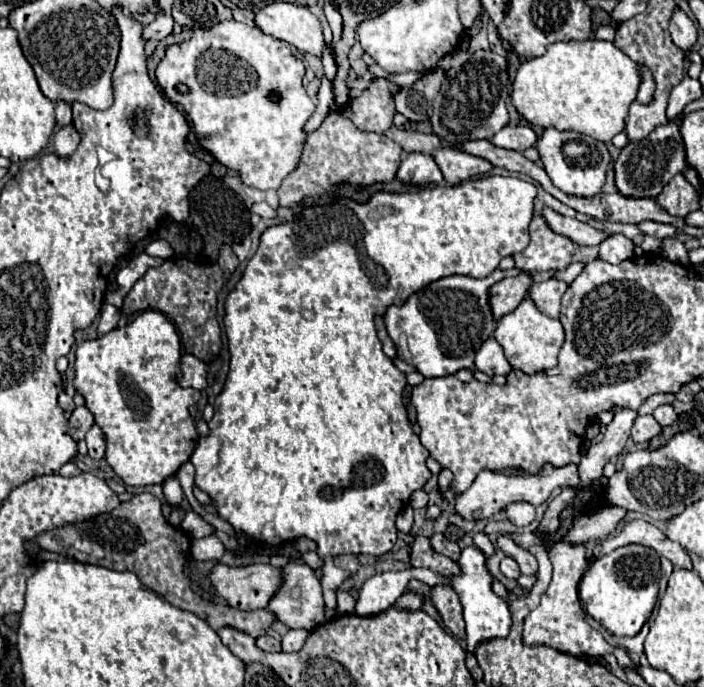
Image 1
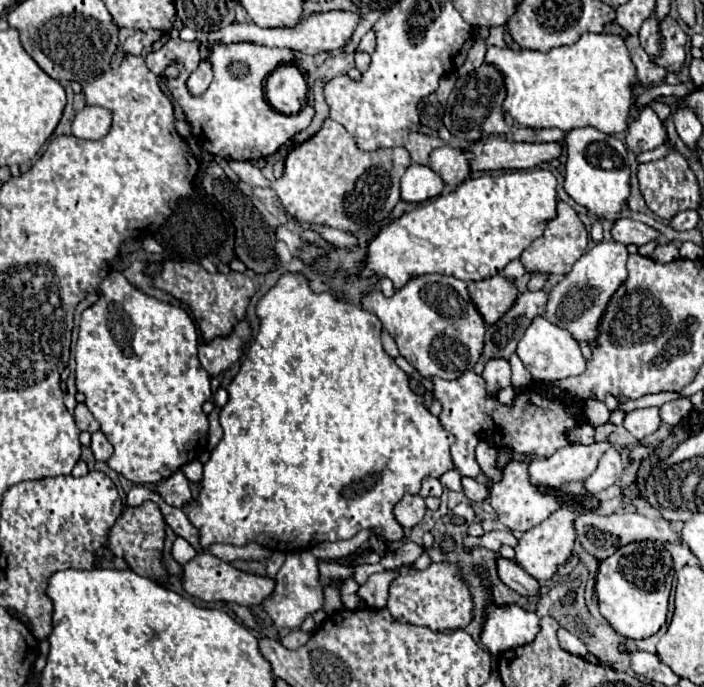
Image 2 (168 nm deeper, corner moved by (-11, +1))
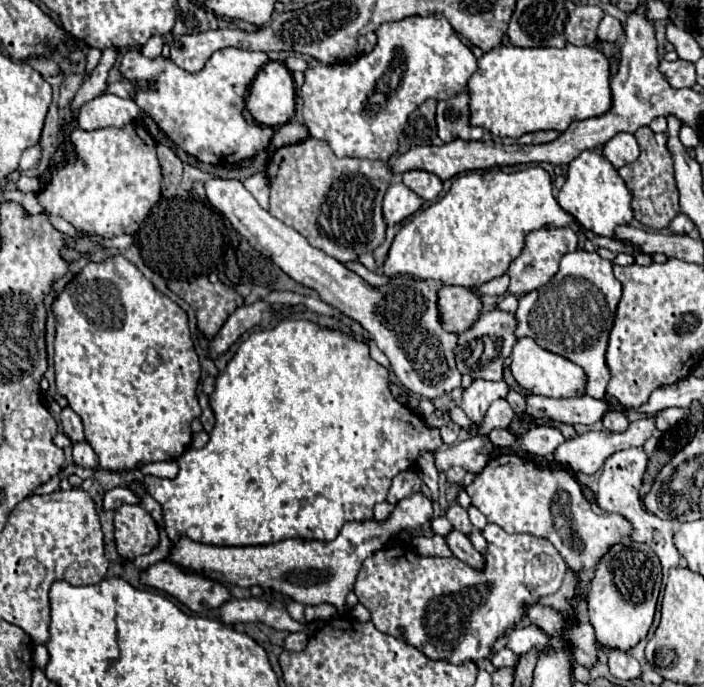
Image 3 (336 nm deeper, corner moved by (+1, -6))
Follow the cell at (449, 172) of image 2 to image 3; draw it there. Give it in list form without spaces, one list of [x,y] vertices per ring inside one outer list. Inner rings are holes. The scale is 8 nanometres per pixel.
[[[412,169],[412,171],[406,171],[402,175],[402,181],[414,191],[418,193],[422,199],[426,201],[432,201],[440,195],[442,191],[442,181],[440,177],[436,177],[434,173],[428,173],[428,171],[422,171],[422,169]]]

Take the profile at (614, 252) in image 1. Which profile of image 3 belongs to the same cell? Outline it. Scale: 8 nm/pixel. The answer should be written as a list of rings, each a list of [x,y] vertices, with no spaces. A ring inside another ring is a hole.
[[[596,251],[566,253],[560,261],[560,271],[548,285],[528,293],[520,299],[516,317],[520,321],[516,337],[532,337],[544,349],[570,359],[588,375],[586,395],[604,399],[608,385],[608,367],[604,365],[604,349],[608,343],[608,329],[612,327],[616,305],[620,301],[620,281],[612,273],[612,263],[602,259]]]

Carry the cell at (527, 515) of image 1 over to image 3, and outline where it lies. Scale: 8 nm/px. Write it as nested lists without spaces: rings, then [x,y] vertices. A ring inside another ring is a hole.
[[[500,455],[492,459],[466,489],[488,519],[506,533],[530,533],[546,537],[576,573],[590,573],[600,557],[624,537],[632,535],[628,519],[602,511],[596,503],[584,499],[574,475],[566,469],[540,469],[518,455]]]

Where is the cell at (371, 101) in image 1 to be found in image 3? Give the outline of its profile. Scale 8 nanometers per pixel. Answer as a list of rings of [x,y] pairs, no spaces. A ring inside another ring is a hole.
[[[412,15],[400,21],[382,23],[378,27],[378,43],[374,51],[358,57],[354,63],[338,63],[336,69],[330,69],[326,63],[310,59],[310,69],[304,73],[306,79],[302,85],[304,123],[308,125],[310,137],[324,139],[336,157],[390,159],[398,151],[398,137],[408,115],[430,97],[448,99],[464,91],[470,75],[476,71],[474,61],[472,51],[440,15]]]

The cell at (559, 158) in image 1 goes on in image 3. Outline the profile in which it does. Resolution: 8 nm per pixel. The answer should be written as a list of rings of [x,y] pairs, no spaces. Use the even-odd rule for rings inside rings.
[[[592,149],[582,151],[570,165],[568,165],[568,177],[558,193],[560,207],[570,213],[584,229],[592,231],[600,237],[612,237],[612,231],[616,225],[626,225],[632,221],[632,209],[630,209],[630,193],[620,179],[618,171],[612,167],[612,163]]]

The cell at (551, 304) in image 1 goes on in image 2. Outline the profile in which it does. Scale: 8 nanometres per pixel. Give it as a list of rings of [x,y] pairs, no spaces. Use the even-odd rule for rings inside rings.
[[[542,290],[538,292],[524,292],[516,298],[512,308],[494,324],[488,326],[484,334],[484,346],[482,356],[486,360],[492,358],[504,358],[508,360],[524,336],[524,330],[528,328],[526,322],[532,322],[538,314],[544,314],[546,294]]]

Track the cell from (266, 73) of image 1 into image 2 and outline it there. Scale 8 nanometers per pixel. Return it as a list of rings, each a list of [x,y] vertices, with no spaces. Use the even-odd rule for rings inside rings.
[[[180,38],[168,40],[160,50],[150,52],[146,56],[146,66],[154,74],[162,74],[164,68],[174,58],[178,58],[184,64],[184,70],[176,80],[170,80],[170,94],[184,110],[192,130],[192,138],[198,140],[198,144],[214,156],[220,156],[224,160],[255,161],[262,156],[274,154],[294,134],[308,128],[314,118],[312,106],[302,108],[294,116],[286,116],[286,114],[274,112],[270,104],[264,100],[264,80],[268,78],[268,74],[280,64],[296,62],[292,50],[288,48],[268,48],[268,46],[258,46],[250,42],[212,46],[208,60],[212,62],[214,78],[212,78],[212,84],[206,88],[206,92],[200,96],[192,96],[186,86],[188,76],[196,70],[200,62],[196,42],[184,42]]]

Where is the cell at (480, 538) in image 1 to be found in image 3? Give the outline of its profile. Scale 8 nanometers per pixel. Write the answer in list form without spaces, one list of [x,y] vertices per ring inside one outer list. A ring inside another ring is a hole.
[[[436,517],[432,521],[432,531],[438,533],[438,535],[442,535],[442,537],[446,537],[446,535],[450,535],[454,531],[454,525],[446,517]]]

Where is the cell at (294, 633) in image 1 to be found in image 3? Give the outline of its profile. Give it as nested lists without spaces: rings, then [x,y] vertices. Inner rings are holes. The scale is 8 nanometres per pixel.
[[[286,601],[286,609],[290,613],[290,617],[298,623],[304,623],[304,605],[296,603],[296,601]]]

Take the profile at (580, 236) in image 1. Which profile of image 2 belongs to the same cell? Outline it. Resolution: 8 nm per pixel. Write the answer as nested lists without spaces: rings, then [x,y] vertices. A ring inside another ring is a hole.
[[[622,218],[618,220],[614,226],[612,226],[612,236],[616,242],[622,242],[622,244],[636,244],[636,246],[642,246],[646,242],[660,242],[662,240],[662,234],[656,230],[656,228],[650,228],[642,222],[636,222],[632,218]]]

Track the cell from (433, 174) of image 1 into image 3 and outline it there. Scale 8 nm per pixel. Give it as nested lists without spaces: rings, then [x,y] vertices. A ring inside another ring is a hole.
[[[396,181],[388,187],[384,195],[384,219],[388,225],[396,225],[402,219],[410,217],[422,207],[424,199],[408,189],[402,181]]]

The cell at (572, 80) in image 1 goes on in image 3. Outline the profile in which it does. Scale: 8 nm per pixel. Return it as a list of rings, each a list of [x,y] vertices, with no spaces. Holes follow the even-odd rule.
[[[566,45],[564,49],[522,49],[522,47],[496,47],[478,59],[478,69],[468,81],[472,125],[492,131],[500,137],[518,139],[524,133],[534,133],[542,129],[554,129],[558,133],[566,131],[572,121],[582,121],[590,117],[600,117],[612,107],[610,91],[610,61],[594,47]]]

